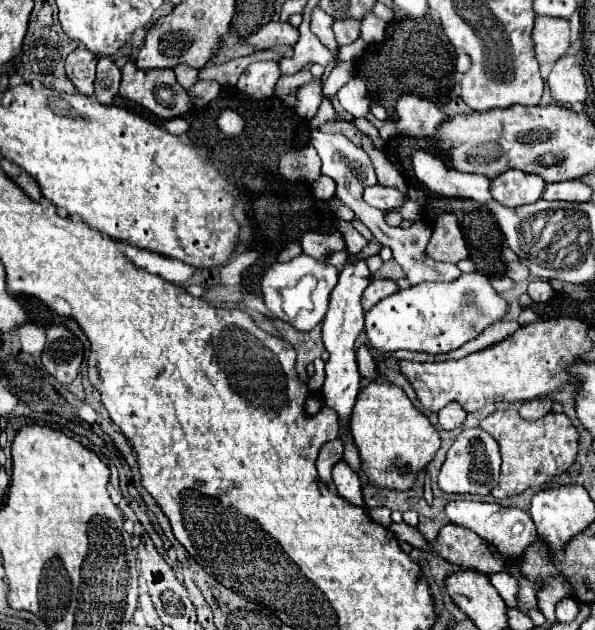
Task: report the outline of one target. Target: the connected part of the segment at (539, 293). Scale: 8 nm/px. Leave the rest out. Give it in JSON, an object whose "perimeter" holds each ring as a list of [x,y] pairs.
{"perimeter":[[[532,281],[528,285],[528,295],[536,301],[536,303],[548,303],[554,295],[554,289],[548,281]]]}

